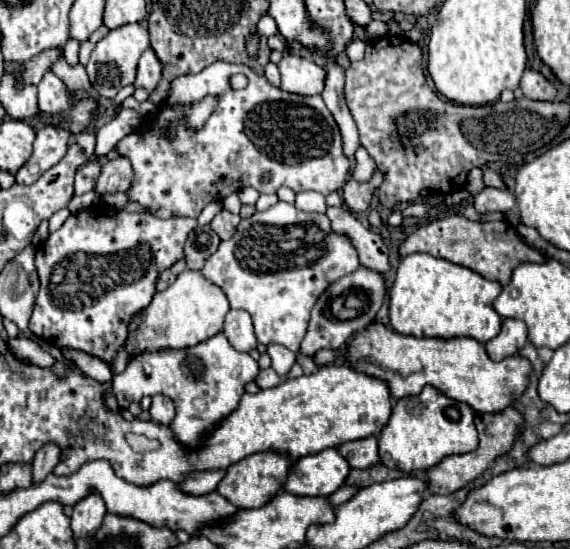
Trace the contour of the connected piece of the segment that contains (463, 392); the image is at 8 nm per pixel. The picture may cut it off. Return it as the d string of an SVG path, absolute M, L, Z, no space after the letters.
M372 322L366 330L358 332L358 336L350 338L346 358L352 366L356 362L360 372L386 380L394 398L418 395L430 384L448 398L466 402L474 412L488 414L498 414L512 406L512 402L524 394L532 372L532 364L524 356L508 356L500 362L490 360L484 344L474 338L408 338L378 322Z

